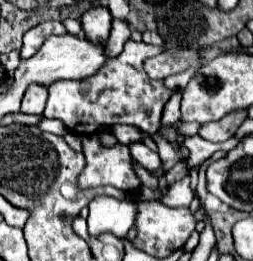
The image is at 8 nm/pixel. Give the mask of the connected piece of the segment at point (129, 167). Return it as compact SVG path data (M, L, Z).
M95 133L83 135L81 145L85 155L85 169L77 181L81 189L115 185L117 189L133 195L141 187L141 179L135 173L137 163L127 153L127 145L117 143L113 147L105 147Z

